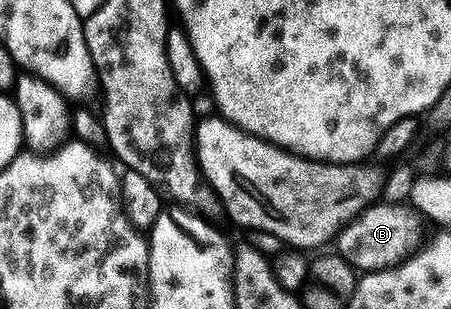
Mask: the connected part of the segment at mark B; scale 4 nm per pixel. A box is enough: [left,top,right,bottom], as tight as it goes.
[335,204,423,272]

